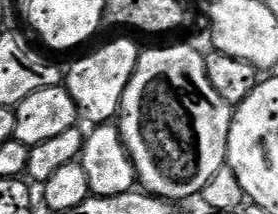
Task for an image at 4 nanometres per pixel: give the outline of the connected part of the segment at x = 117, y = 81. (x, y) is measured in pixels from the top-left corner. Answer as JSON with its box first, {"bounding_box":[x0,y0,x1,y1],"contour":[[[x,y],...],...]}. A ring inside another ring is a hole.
{"bounding_box":[65,38,141,124],"contour":[[[119,38],[116,42],[107,42],[100,50],[79,58],[65,70],[65,85],[69,96],[73,96],[73,104],[77,104],[80,119],[90,124],[107,124],[118,115],[121,100],[125,96],[125,88],[137,68],[137,60],[141,53],[131,38]]]}

